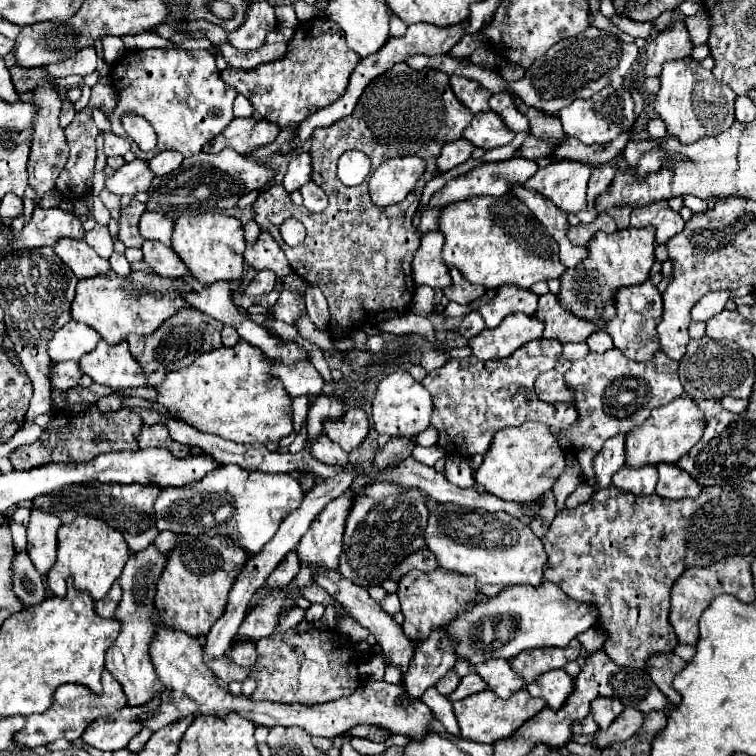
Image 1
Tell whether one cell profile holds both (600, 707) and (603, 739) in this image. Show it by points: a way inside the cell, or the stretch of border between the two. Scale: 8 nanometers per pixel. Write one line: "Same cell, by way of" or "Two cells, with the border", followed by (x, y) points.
Two cells, with the border (600, 729), (606, 730), (609, 728), (613, 720), (620, 716), (626, 707)

